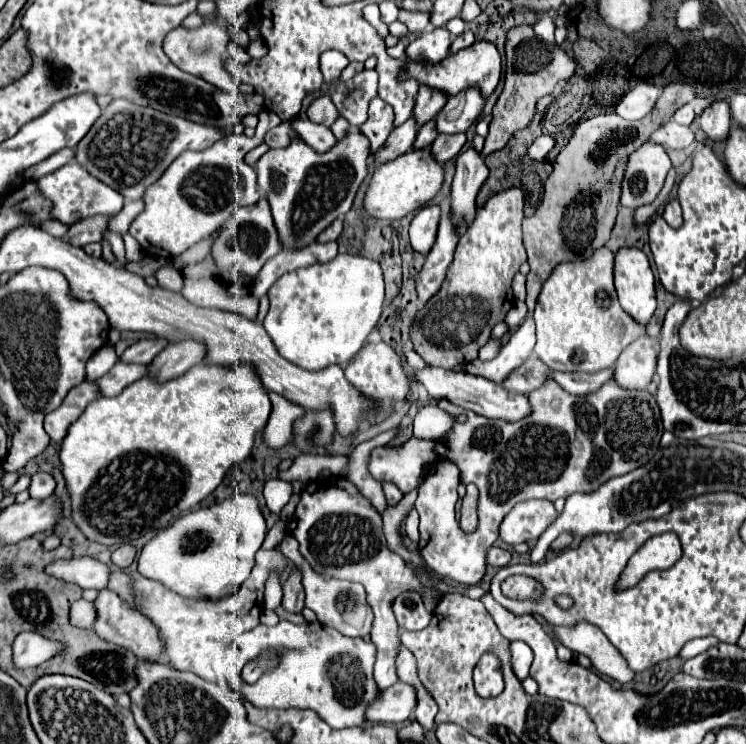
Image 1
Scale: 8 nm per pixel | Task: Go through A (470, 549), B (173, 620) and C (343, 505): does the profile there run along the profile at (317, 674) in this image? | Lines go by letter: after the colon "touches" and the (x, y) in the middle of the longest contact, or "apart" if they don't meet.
A: apart
B: touches (238, 636)
C: touches (373, 665)

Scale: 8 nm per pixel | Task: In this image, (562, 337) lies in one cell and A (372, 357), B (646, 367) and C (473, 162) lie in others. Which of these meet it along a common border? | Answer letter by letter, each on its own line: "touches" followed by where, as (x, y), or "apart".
A: apart
B: touches (627, 346)
C: apart

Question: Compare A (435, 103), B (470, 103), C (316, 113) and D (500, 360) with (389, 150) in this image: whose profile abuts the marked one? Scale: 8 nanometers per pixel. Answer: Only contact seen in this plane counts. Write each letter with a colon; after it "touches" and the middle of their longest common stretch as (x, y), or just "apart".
A: touches (415, 122)
B: apart
C: apart
D: apart

